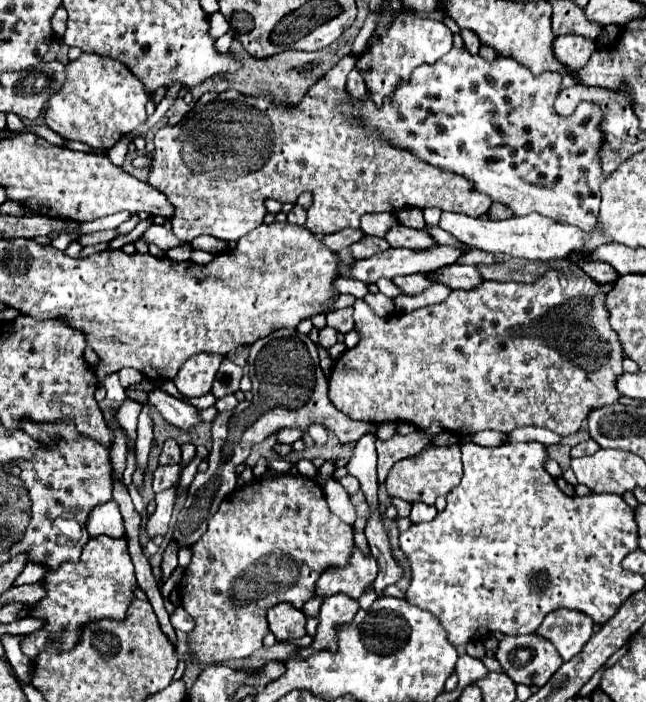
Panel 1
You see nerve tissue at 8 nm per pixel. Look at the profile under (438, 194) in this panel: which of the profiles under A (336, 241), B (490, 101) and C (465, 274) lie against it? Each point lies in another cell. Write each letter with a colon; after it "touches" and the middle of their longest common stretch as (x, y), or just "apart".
A: touches (339, 230)
B: touches (372, 131)
C: apart

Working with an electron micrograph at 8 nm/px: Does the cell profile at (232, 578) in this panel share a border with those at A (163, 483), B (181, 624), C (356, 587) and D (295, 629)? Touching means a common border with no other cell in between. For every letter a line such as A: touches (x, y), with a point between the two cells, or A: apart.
A: apart
B: touches (189, 616)
C: touches (332, 566)
D: touches (274, 606)

